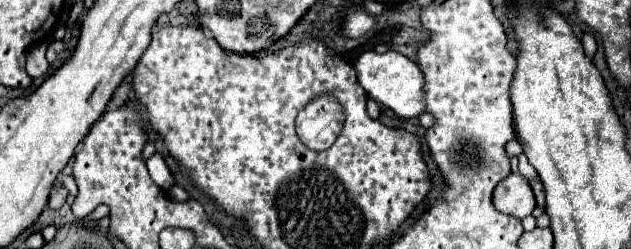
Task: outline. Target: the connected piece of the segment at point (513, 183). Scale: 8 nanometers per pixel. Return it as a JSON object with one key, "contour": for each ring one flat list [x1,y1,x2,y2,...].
{"contour":[[510,173,504,181,500,181,494,189,492,203,498,211,512,217,526,217,536,207,536,199,532,187,520,173]]}

